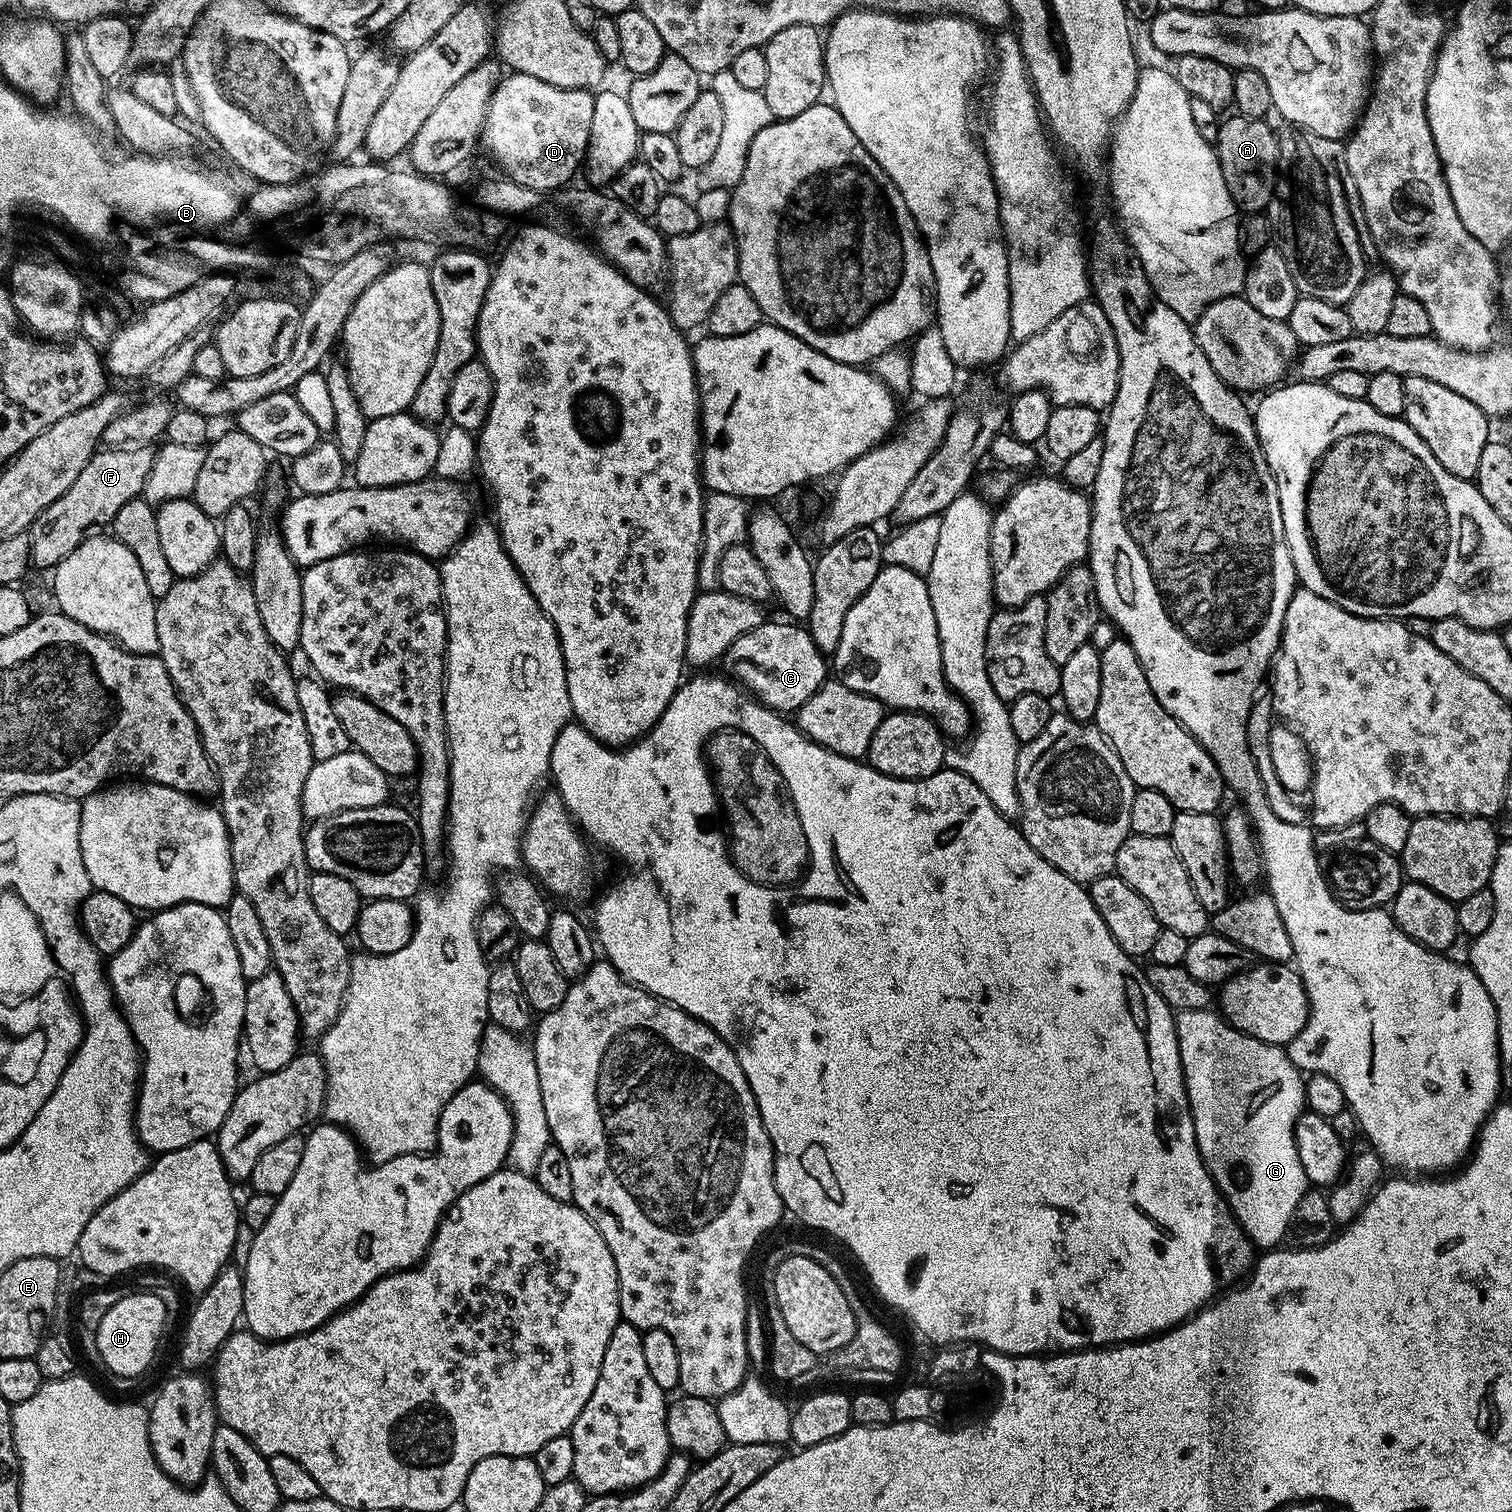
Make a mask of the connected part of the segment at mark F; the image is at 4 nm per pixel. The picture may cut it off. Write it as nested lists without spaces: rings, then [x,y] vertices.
[[[151,445],[97,451],[72,486],[45,508],[29,527],[32,564],[53,569],[79,546],[84,539],[84,530],[98,524],[109,525],[126,502],[137,499],[143,493],[155,453]]]

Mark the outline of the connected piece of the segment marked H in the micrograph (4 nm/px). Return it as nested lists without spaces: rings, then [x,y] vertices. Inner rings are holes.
[[[132,1292],[129,1296],[121,1295],[106,1310],[106,1315],[102,1322],[94,1329],[96,1336],[96,1352],[100,1355],[100,1360],[116,1376],[140,1376],[152,1364],[152,1359],[156,1356],[156,1351],[160,1348],[160,1339],[164,1336],[164,1323],[168,1320],[168,1304],[160,1296],[155,1296],[152,1292]]]

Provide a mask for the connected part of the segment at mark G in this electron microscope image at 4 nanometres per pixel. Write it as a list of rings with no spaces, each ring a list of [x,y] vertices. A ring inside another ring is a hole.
[[[1199,1008],[1179,1010],[1176,1037],[1180,1065],[1184,1071],[1184,1088],[1192,1110],[1198,1150],[1212,1181],[1219,1188],[1231,1215],[1253,1245],[1276,1246],[1289,1231],[1299,1202],[1310,1185],[1298,1158],[1294,1130],[1296,1120],[1305,1111],[1304,1081],[1287,1051],[1279,1044],[1267,1044],[1232,1027],[1219,1011]]]

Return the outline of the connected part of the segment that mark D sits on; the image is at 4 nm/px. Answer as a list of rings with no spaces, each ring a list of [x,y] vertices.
[[[521,72],[505,75],[492,92],[488,103],[488,117],[480,131],[479,143],[492,155],[503,175],[541,194],[551,188],[560,188],[575,172],[581,171],[584,155],[590,142],[590,121],[594,119],[595,95],[586,88],[559,88],[542,82],[542,78],[530,78]]]

